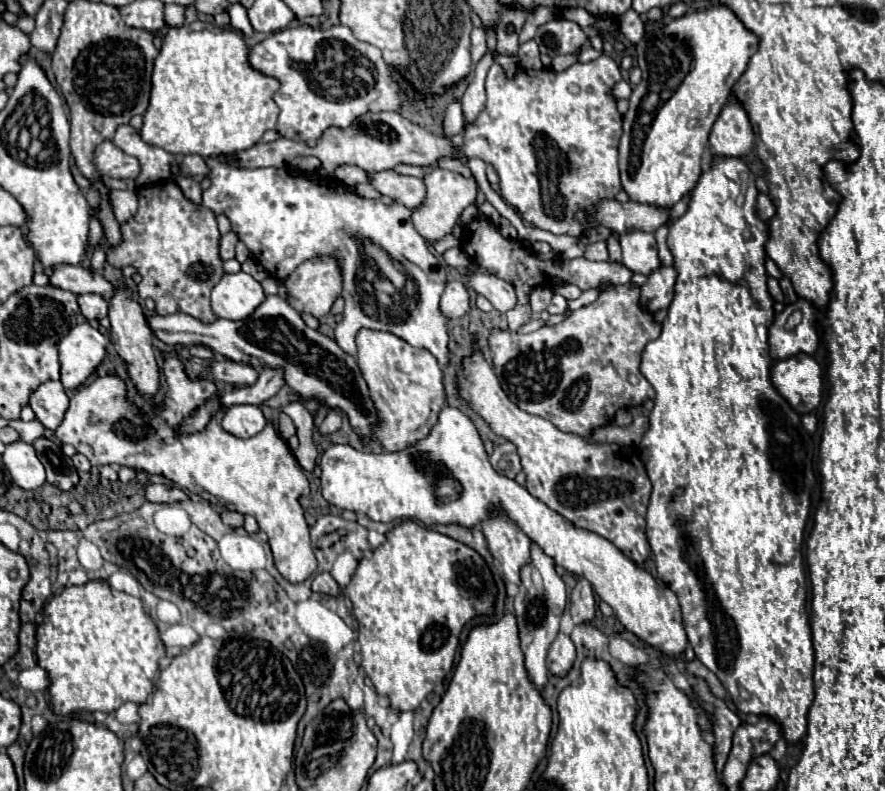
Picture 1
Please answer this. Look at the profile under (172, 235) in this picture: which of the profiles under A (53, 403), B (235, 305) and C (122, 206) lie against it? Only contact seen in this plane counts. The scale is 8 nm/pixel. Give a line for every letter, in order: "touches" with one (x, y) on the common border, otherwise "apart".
A: apart
B: touches (210, 295)
C: touches (137, 207)

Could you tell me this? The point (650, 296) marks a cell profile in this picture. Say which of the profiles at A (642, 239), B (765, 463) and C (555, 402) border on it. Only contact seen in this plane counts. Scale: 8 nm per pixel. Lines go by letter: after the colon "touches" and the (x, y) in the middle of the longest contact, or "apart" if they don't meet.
A: touches (653, 270)
B: touches (673, 286)
C: touches (640, 302)

